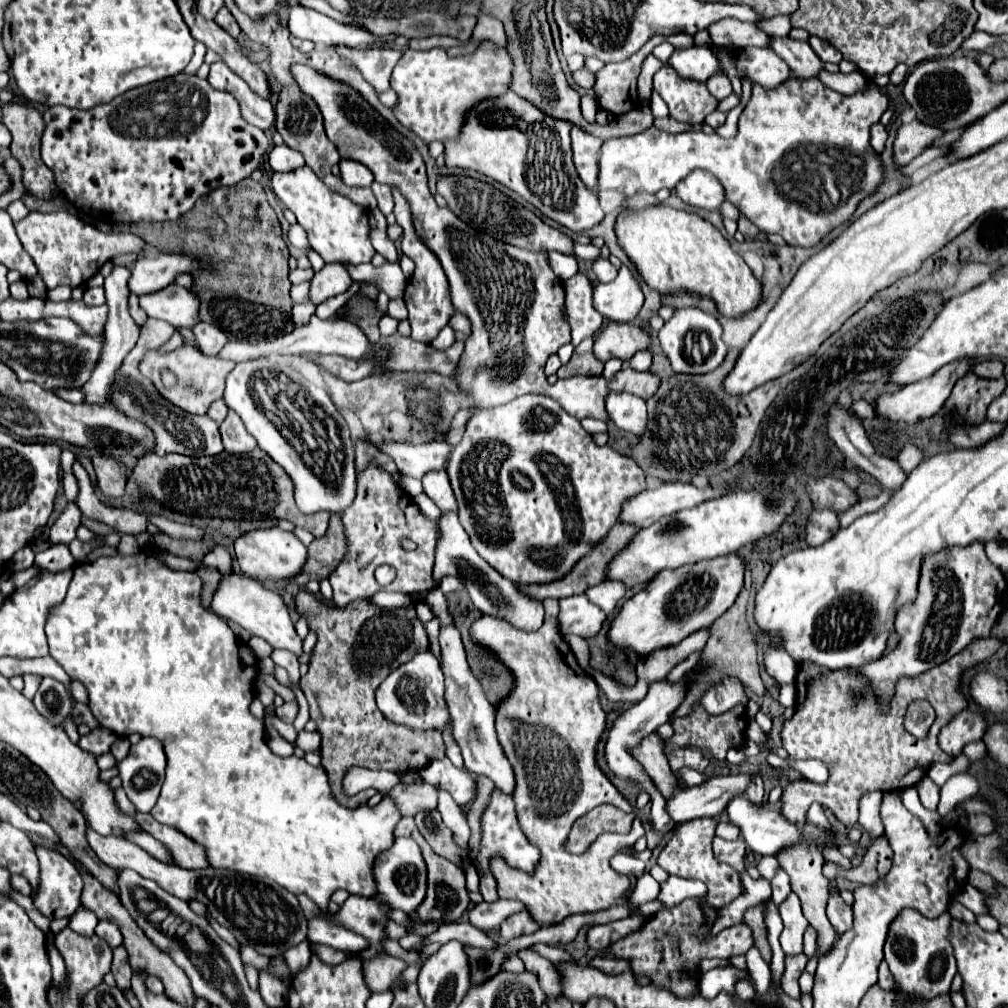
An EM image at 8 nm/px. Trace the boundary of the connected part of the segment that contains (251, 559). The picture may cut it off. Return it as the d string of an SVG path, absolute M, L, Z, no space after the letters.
M280 528L248 532L234 542L234 548L240 570L256 580L290 580L298 576L306 564L306 546L292 532Z

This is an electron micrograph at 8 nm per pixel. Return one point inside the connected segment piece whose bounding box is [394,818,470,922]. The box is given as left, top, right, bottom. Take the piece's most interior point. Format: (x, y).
(446, 899)

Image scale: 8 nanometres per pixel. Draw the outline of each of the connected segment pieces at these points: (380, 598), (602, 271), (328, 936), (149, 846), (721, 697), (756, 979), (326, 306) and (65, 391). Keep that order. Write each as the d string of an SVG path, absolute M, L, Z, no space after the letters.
M378 592L372 596L372 602L384 608L396 608L396 606L404 606L404 604L415 604L415 600L411 596L404 594L390 594L390 592Z
M596 260L594 262L594 272L596 272L596 276L598 276L600 282L610 282L618 274L618 270L608 260Z
M316 917L308 920L308 940L320 942L332 948L348 950L358 954L368 946L368 942L360 935L344 930L343 926L332 924L324 917Z
M138 832L138 834L130 834L128 838L130 838L132 842L142 842L144 850L146 850L148 854L152 854L152 856L158 856L158 860L162 860L162 862L166 862L166 864L176 864L176 862L172 862L172 858L170 858L170 850L166 850L166 846L162 846L162 842L156 842L156 838L152 838L150 834Z
M734 676L722 678L702 694L702 706L710 714L722 714L742 702L748 702L748 696L744 694L744 686L740 684L740 680Z
M756 948L746 952L746 960L748 960L748 970L750 970L752 982L756 986L756 992L766 994L772 986L772 974L770 974L768 962L760 956L760 952Z
M354 282L354 284L350 286L350 290L346 290L346 294L338 294L338 296L334 296L334 298L328 298L328 302L322 302L322 304L317 307L316 315L324 320L329 319L330 316L334 316L338 308L342 308L344 304L348 304L348 300L358 292L358 288L360 288L360 284Z
M56 388L56 390L52 390L52 392L56 392L56 394L60 394L60 398L66 398L68 402L78 402L78 404L82 404L82 394L80 394L80 390L76 390L76 388Z

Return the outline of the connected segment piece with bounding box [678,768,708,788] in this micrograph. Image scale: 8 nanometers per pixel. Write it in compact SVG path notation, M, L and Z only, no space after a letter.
M684 768L684 770L680 770L680 778L678 778L678 782L684 780L686 786L692 788L692 786L696 786L696 784L702 784L706 778L708 778L706 774L700 774L700 772L696 772L696 770L688 770L688 768Z

